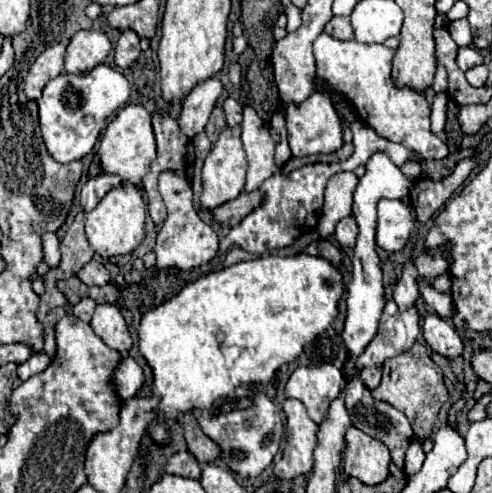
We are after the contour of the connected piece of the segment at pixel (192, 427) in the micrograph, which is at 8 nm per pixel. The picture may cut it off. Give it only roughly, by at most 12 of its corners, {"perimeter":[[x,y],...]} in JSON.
{"perimeter":[[183,417],[189,453],[199,463],[213,463],[219,445],[211,441],[195,417]]}

